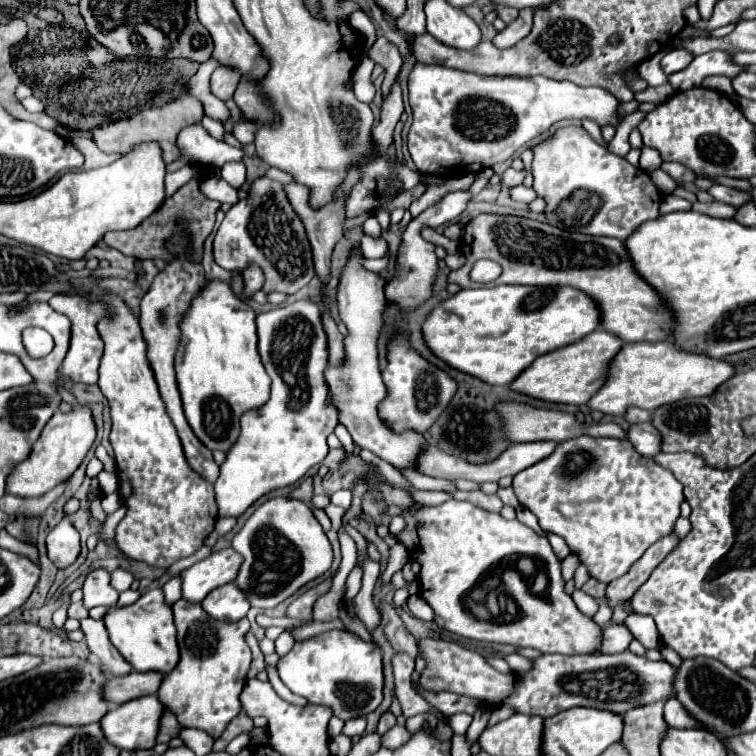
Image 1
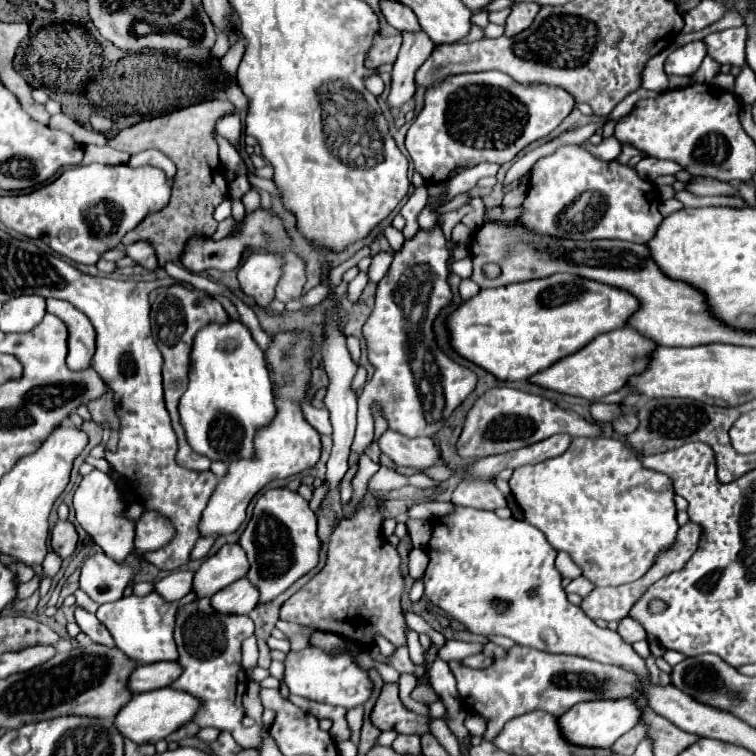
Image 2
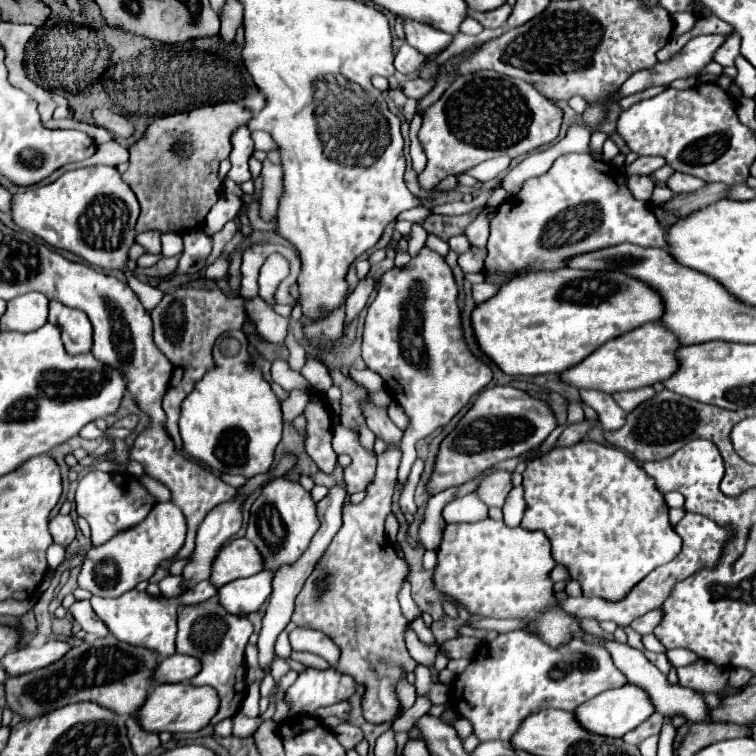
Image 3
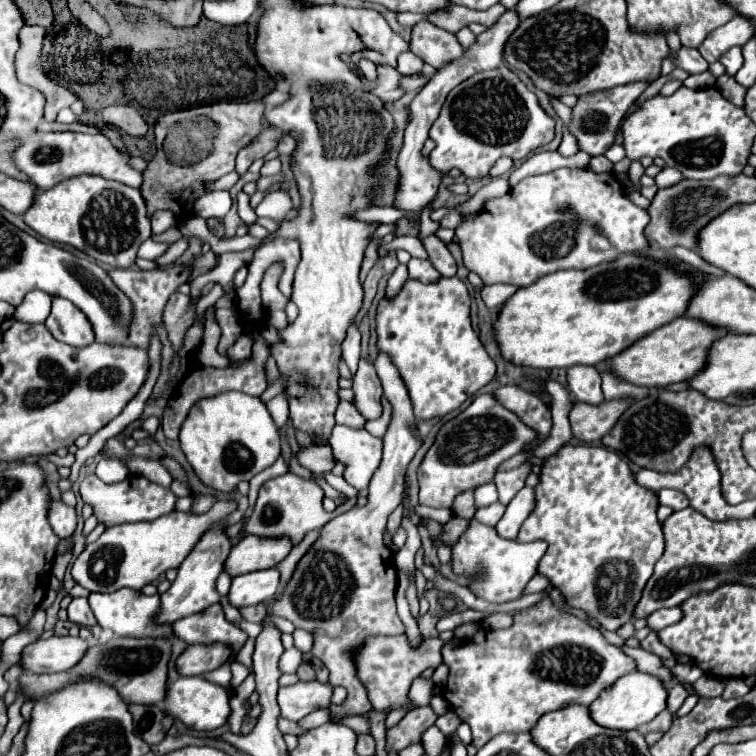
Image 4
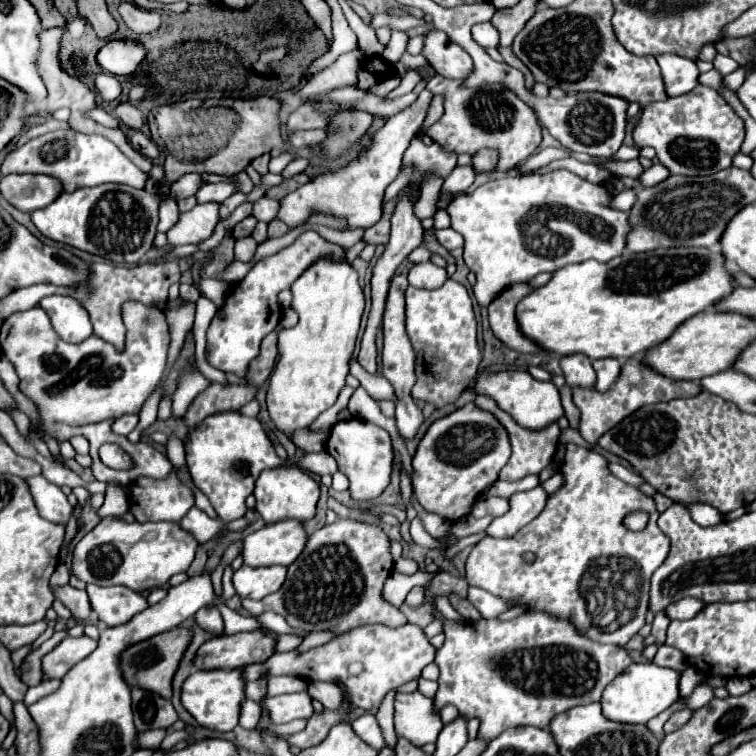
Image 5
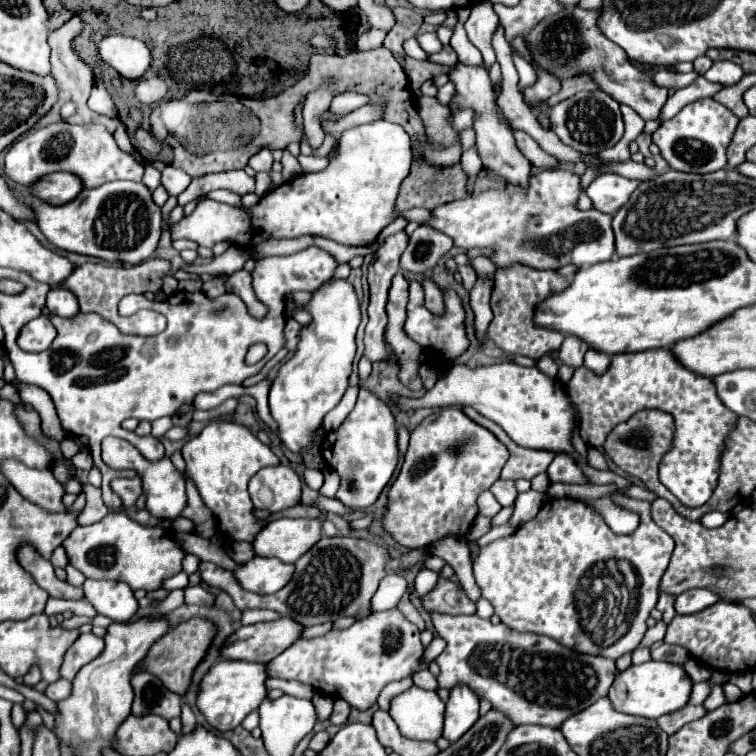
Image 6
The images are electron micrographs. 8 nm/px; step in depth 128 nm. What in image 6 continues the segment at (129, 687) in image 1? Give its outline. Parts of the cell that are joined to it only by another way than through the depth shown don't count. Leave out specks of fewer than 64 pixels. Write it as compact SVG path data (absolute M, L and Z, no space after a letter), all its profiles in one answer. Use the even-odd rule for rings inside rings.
M290 618L276 622L260 622L252 626L240 626L232 632L222 648L222 658L226 660L246 660L246 662L270 662L284 648L300 638L302 626Z

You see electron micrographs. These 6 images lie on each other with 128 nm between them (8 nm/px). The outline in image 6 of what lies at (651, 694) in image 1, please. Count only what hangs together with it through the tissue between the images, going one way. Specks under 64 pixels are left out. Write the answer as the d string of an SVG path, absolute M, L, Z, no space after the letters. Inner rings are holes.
M430 612L430 618L438 636L446 640L446 650L436 658L440 666L438 688L452 690L458 684L466 684L476 692L480 700L488 700L492 704L492 710L504 712L504 716L508 716L514 722L514 726L538 724L538 726L560 728L560 724L568 716L592 706L598 698L606 696L610 684L618 674L614 660L608 660L606 656L588 656L584 652L576 652L574 648L568 648L544 634L518 632L502 622L492 624L490 620L482 620L476 614L450 616L440 612Z

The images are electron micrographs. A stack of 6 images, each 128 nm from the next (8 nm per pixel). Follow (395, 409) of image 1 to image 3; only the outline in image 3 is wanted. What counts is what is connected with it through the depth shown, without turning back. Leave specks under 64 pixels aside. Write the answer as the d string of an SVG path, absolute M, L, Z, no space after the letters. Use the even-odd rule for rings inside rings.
M424 246L418 256L414 256L402 270L388 270L380 278L378 294L368 306L368 316L364 322L362 358L370 370L384 378L386 392L404 408L410 420L408 428L404 430L404 448L398 468L398 480L404 484L412 464L416 462L414 444L420 438L430 436L434 430L444 428L470 402L470 398L492 380L492 370L482 360L472 356L462 340L458 288L444 256Z

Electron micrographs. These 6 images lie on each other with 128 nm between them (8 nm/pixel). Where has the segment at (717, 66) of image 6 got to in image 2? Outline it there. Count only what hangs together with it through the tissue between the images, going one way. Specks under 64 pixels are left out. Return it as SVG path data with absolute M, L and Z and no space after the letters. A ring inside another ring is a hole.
M740 26L722 32L712 32L704 38L704 44L708 48L708 54L716 62L742 66L746 60L746 40L748 40L748 30L746 26Z

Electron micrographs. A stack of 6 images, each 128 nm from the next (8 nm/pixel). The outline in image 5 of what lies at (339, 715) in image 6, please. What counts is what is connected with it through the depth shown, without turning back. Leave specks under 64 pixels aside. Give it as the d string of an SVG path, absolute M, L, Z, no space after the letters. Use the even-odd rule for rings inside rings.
M310 682L308 692L312 694L312 698L322 702L324 708L338 708L340 706L340 700L342 700L340 688L336 688L330 682Z

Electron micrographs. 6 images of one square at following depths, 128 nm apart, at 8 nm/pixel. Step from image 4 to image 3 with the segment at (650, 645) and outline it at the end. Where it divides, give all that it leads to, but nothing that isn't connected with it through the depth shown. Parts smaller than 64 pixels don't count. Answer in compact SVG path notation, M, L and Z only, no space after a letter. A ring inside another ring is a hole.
M644 650L644 654L652 664L656 664L656 668L660 668L660 672L668 672L670 670L670 662L668 662L666 654L654 654L654 652L648 652L648 650Z

